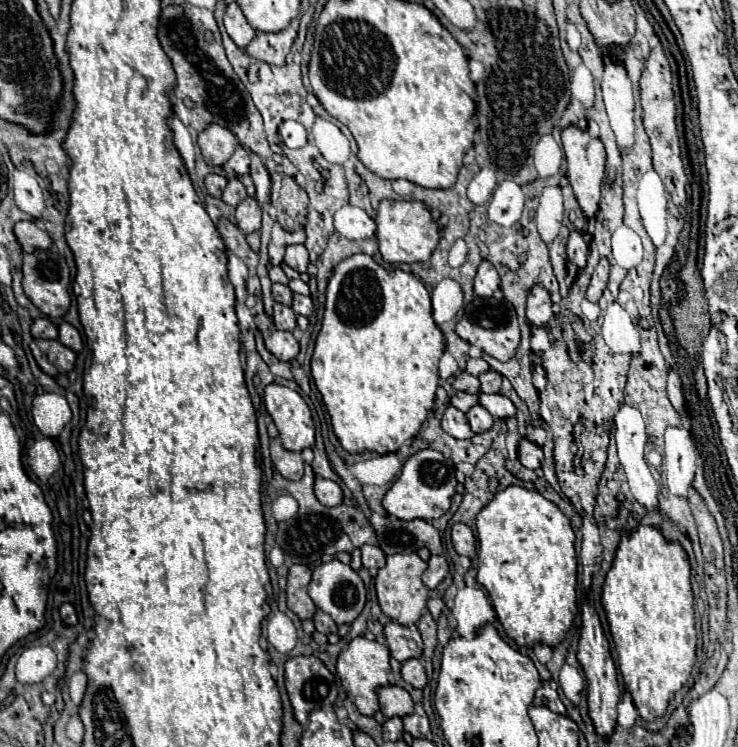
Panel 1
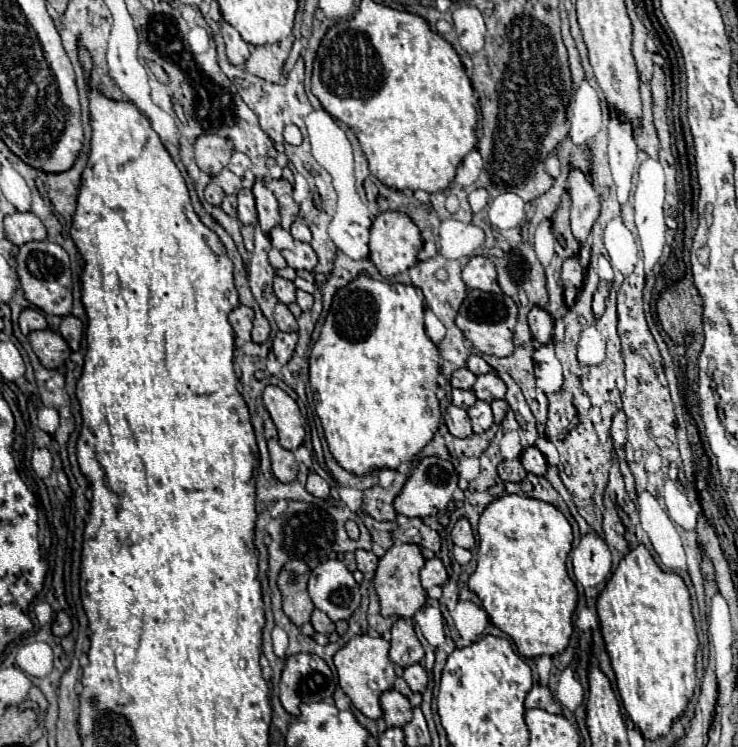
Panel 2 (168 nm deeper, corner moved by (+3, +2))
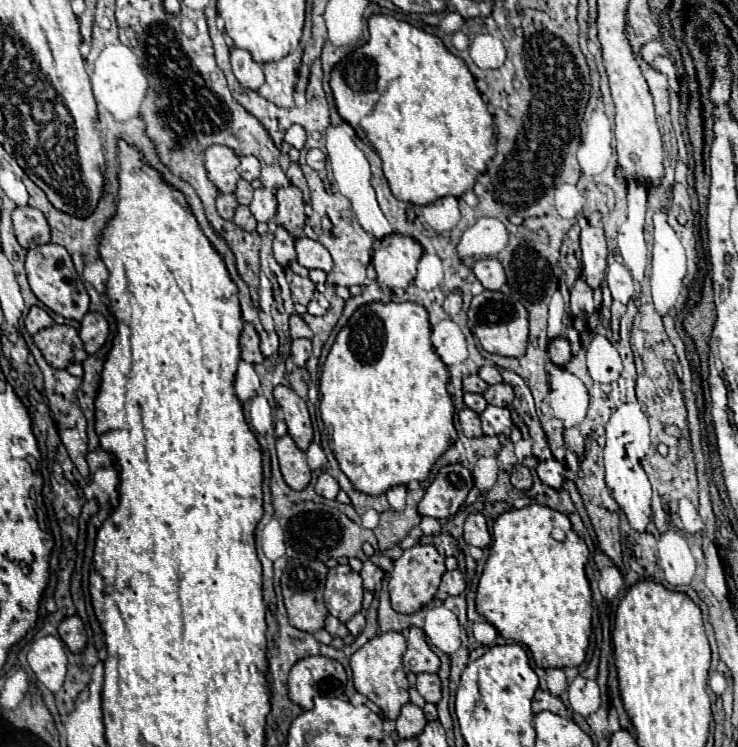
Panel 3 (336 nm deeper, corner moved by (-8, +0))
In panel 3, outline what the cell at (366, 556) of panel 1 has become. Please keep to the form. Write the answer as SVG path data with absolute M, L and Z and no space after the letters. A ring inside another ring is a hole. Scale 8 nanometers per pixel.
M365 561L359 575L363 579L363 589L365 591L377 591L381 587L381 579L383 579L385 573L377 565L373 565L371 561Z

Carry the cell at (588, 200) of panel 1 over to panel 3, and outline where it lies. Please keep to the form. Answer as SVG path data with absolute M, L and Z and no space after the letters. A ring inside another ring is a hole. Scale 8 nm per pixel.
M585 225L581 229L581 253L583 253L581 277L591 289L599 289L607 269L607 241L603 229L591 225Z

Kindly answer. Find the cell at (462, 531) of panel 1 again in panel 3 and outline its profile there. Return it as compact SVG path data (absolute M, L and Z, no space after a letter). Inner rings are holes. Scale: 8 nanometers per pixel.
M471 513L465 521L465 543L475 545L485 549L491 543L491 535L489 535L489 527L487 527L487 519L483 513Z

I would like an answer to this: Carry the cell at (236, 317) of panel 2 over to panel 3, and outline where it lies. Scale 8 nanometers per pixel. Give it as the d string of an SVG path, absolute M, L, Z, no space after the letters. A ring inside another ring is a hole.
M247 323L241 331L241 359L247 363L263 363L263 355L259 351L259 335L253 325Z

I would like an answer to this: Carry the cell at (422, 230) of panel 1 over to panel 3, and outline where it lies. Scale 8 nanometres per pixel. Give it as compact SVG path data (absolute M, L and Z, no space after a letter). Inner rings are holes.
M389 235L379 241L379 247L375 243L371 263L377 271L377 283L389 291L407 289L415 279L421 253L421 245L405 235Z

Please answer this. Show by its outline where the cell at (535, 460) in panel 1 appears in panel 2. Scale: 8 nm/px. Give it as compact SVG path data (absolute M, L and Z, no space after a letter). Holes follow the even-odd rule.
M528 447L528 449L524 449L520 461L522 461L522 465L524 465L524 469L526 469L528 473L534 473L534 475L544 475L544 473L546 473L548 463L546 463L546 457L540 453L538 447Z

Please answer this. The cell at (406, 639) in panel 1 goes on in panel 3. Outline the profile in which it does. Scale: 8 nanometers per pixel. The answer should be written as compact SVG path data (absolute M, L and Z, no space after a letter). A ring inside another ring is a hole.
M419 627L409 629L407 651L403 655L403 667L413 671L415 675L439 671L439 657L429 649L425 641L425 633Z

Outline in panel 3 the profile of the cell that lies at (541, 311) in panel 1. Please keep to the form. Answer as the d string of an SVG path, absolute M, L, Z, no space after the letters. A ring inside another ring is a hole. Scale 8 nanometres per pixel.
M559 337L559 339L553 339L549 343L549 357L551 361L557 365L557 367L565 367L571 359L571 347L569 347L569 341Z

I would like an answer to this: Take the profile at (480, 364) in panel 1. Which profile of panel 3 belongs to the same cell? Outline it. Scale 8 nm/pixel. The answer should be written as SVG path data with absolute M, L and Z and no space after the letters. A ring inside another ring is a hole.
M485 365L485 367L481 367L481 369L479 369L479 377L481 377L485 383L489 383L489 385L503 383L501 373L499 373L497 367L493 367L493 365Z

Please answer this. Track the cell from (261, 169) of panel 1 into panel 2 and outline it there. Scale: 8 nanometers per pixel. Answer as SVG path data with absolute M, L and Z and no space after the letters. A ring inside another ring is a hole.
M258 179L252 187L252 193L256 197L256 209L258 209L258 221L264 233L270 233L272 227L276 227L280 223L278 217L278 201L274 197L274 193L270 189L266 189L264 181Z

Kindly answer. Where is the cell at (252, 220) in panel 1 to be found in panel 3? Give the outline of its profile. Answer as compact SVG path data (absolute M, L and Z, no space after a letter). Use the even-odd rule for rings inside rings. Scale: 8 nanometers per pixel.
M265 187L255 189L255 195L253 195L253 201L251 201L249 209L251 209L251 213L253 213L253 217L255 217L257 221L265 221L265 223L267 223L267 221L273 219L275 213L277 213L275 193L269 191L269 189L265 189Z

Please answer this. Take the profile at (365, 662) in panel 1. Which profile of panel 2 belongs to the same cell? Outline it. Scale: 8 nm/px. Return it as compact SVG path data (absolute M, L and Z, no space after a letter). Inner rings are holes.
M356 635L352 637L336 655L334 655L334 665L338 673L338 683L342 691L352 699L352 705L362 711L370 719L382 717L380 709L380 695L388 689L392 689L396 673L394 667L388 659L388 649L390 643L378 635Z

